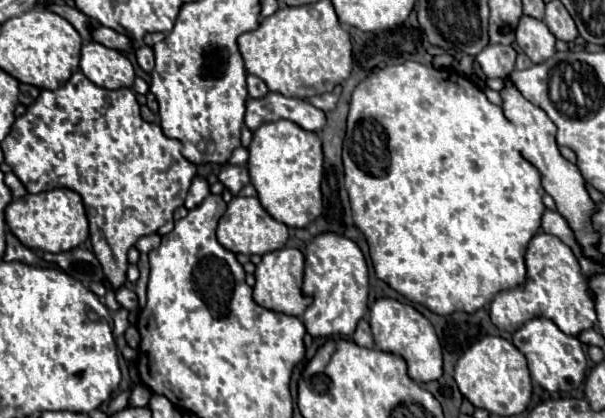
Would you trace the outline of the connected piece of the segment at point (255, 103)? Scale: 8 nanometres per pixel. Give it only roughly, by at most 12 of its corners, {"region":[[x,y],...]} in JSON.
{"region":[[248,98],[246,126],[292,120],[320,132],[326,114],[300,98]]}

